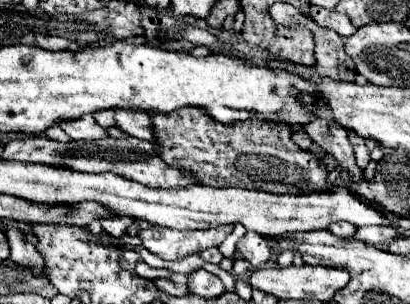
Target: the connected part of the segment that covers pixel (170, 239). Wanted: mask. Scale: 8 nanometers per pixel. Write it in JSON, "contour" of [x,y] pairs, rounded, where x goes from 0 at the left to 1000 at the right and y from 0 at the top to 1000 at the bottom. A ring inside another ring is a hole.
{"contour":[[[568,740],[559,747],[529,747],[520,760],[500,753],[471,753],[471,760],[432,760],[407,747],[359,747],[344,753],[334,773],[349,793],[349,813],[393,852],[407,859],[441,859],[446,845],[500,819],[500,813],[529,813],[544,799],[544,786],[568,760]]]}

